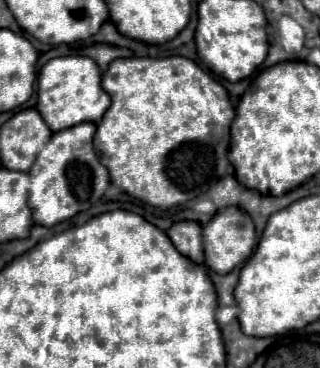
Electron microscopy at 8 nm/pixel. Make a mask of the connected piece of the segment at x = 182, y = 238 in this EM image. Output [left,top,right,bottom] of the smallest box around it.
[166,221,204,263]

